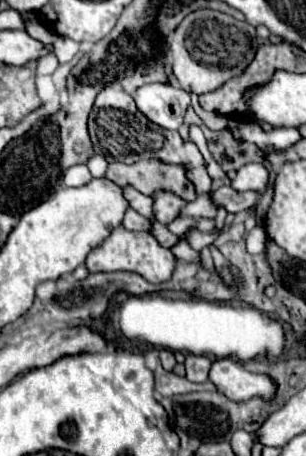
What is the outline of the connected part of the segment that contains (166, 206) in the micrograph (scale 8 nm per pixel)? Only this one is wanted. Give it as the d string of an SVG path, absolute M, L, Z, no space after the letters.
M156 192L154 196L154 218L162 224L168 224L170 220L174 220L178 216L180 206L184 206L186 202L170 192Z

